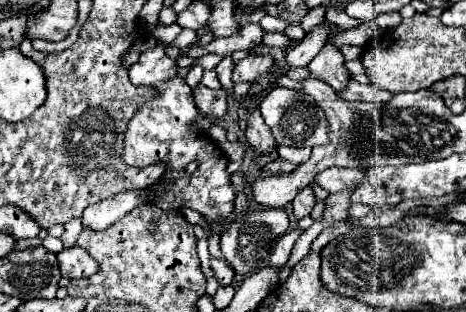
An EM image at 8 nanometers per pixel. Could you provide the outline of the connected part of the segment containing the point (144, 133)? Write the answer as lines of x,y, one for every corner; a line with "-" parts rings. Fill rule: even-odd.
184,78
166,80
154,86
158,90
156,98
148,100
138,108
138,112
128,122
124,132
124,152
122,162
131,167
145,167
156,162
166,162
166,176
174,176
174,188
170,188
170,196
158,196
154,206
162,210
180,210
192,208
204,216
206,222
218,224
230,216
234,210
234,200
238,190
230,182
230,174
226,172
228,158
224,152
206,136
194,136
190,132
190,124
198,114
192,100
192,90
184,82
-
190,160
198,160
200,168
194,176
182,176
182,168

